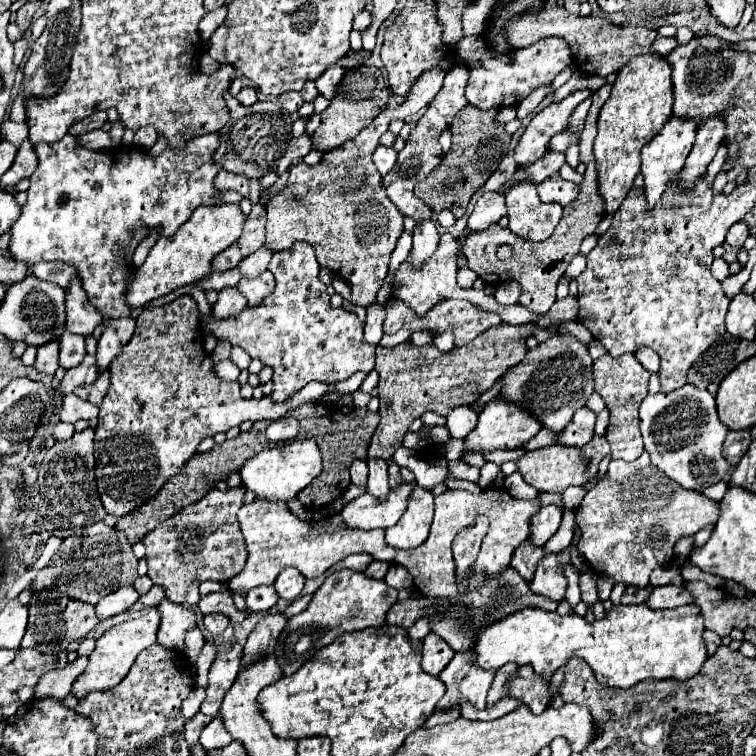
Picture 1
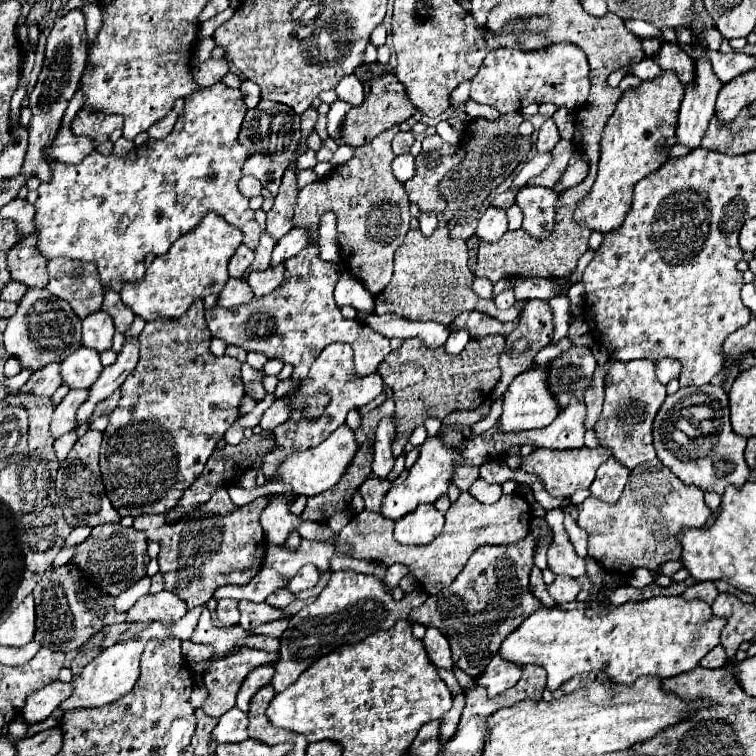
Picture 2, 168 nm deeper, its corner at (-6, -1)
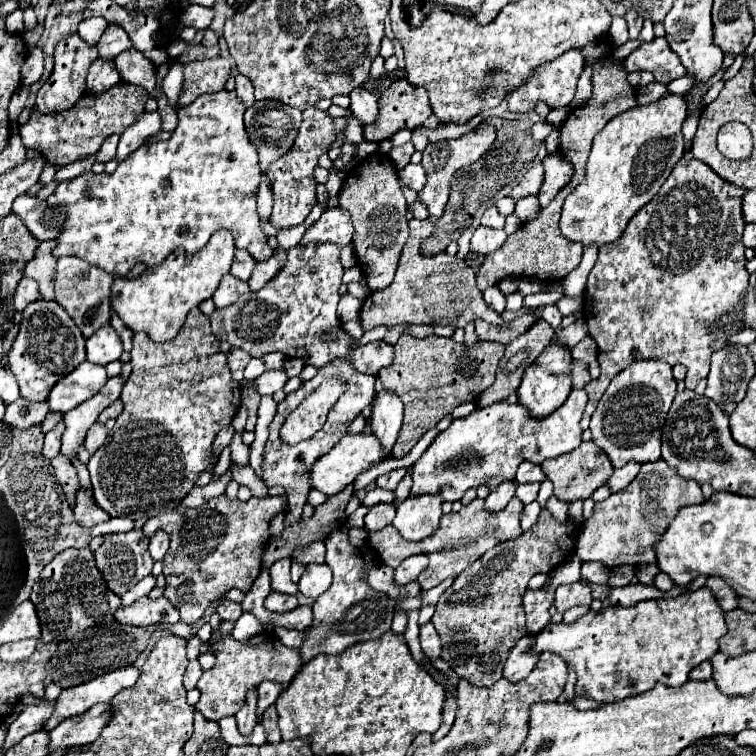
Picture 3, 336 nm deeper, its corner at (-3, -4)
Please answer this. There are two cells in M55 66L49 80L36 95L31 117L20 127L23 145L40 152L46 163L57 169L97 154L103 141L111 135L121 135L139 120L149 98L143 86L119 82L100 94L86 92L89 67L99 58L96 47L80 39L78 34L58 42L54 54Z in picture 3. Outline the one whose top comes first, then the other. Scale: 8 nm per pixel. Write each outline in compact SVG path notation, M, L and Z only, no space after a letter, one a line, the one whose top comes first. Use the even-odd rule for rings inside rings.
M78 34L66 37L62 42L58 42L54 56L55 66L51 77L43 84L36 95L35 107L38 108L39 113L55 114L72 108L86 91L89 67L99 58L96 47L84 42Z
M119 82L100 94L84 92L72 108L55 114L39 113L37 107L30 109L31 117L20 127L23 145L31 151L40 152L46 163L57 169L91 155L97 154L103 141L111 135L121 135L139 120L149 98L143 86Z

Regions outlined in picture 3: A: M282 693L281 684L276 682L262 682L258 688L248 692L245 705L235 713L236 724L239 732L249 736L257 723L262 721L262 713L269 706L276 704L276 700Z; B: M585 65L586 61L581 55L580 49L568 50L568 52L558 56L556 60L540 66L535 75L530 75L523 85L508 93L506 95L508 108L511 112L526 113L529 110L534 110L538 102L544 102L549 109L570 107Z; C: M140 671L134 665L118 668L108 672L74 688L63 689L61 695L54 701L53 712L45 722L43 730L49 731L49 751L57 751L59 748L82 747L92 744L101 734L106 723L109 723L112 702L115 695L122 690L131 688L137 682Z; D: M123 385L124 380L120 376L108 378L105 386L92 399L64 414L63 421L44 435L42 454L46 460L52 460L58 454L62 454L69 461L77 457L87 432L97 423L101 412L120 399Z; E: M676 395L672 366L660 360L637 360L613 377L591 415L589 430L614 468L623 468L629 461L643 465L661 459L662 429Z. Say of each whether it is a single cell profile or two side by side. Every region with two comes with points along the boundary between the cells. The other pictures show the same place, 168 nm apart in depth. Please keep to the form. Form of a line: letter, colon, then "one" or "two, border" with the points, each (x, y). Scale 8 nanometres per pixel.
A: two, border (256, 688), (255, 714), (258, 722)
B: one
C: two, border (109, 701), (97, 702), (87, 710), (63, 719), (49, 731)
D: two, border (63, 420), (65, 427), (61, 434), (60, 453)
E: one

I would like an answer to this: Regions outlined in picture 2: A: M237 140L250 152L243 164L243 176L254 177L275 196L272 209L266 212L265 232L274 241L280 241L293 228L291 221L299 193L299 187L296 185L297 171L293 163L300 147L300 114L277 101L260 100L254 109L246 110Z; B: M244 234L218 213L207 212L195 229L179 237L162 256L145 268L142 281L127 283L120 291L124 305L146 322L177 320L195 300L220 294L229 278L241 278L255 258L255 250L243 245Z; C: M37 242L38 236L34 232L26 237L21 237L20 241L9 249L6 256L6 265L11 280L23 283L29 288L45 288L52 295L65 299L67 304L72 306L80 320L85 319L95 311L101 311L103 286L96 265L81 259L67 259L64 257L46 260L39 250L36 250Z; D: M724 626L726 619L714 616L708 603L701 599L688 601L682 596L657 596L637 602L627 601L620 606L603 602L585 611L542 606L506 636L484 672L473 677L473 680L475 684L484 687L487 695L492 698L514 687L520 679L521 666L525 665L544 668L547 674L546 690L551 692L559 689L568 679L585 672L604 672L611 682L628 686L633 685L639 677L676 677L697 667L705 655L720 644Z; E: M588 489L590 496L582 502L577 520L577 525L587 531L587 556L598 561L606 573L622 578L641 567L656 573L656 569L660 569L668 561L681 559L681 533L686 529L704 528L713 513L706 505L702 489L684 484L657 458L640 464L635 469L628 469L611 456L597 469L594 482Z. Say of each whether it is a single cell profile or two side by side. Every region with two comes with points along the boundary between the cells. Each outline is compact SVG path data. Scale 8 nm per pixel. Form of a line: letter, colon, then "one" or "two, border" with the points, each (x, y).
A: two, border (292, 164), (283, 172), (275, 196)
B: two, border (242, 244), (233, 252), (227, 262), (226, 267), (229, 277)
C: two, border (47, 260), (46, 272), (48, 280), (45, 287)
D: two, border (497, 654), (503, 660), (520, 666)
E: two, border (631, 469), (619, 498), (615, 502), (605, 502), (590, 496)

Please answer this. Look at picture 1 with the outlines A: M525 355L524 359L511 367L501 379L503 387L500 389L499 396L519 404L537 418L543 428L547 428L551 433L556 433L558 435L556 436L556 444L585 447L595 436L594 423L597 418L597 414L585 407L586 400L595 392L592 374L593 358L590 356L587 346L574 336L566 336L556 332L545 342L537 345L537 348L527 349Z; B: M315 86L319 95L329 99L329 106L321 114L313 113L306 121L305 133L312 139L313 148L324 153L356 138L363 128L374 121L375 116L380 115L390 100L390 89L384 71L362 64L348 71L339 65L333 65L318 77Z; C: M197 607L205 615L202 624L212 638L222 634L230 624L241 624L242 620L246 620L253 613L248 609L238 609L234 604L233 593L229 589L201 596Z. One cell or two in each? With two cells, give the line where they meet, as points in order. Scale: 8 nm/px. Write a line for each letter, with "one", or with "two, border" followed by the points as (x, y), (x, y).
A: two, border (584, 407), (580, 407), (557, 434)
B: two, border (345, 71), (336, 94), (329, 99)
C: two, border (204, 614), (220, 612), (231, 623)

